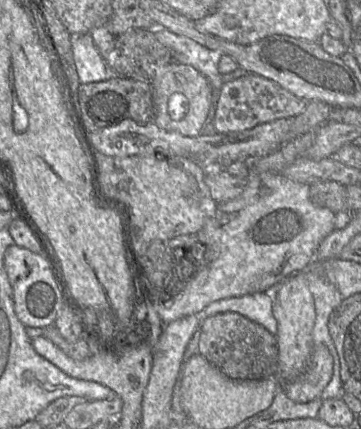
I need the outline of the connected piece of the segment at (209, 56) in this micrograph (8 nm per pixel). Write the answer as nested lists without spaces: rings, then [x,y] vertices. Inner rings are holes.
[[[153,24],[148,29],[154,32],[161,44],[175,53],[177,63],[191,65],[207,78],[212,89],[212,105],[207,122],[212,122],[214,125],[216,104],[225,83],[218,70],[223,54],[218,50],[207,48],[192,38],[178,35],[161,25]]]

